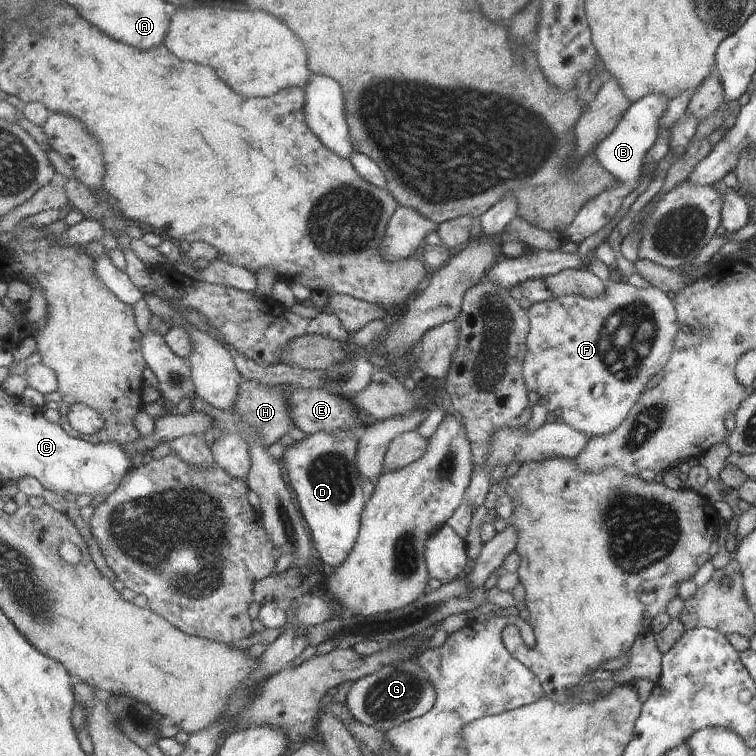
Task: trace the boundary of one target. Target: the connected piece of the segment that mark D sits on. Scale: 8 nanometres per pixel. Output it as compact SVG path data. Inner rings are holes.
M345 430L338 435L327 432L308 434L292 446L285 448L282 459L287 464L287 478L295 488L300 510L311 528L316 550L325 566L338 568L349 558L361 532L363 476L357 470L359 441Z

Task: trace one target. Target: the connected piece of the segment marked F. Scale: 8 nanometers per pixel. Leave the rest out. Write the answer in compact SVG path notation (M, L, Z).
M613 279L606 283L602 296L589 299L578 295L564 295L544 302L532 303L525 312L529 322L529 332L527 332L526 336L527 354L523 358L523 368L521 368L523 384L525 384L527 391L537 394L538 398L545 398L545 401L549 402L549 404L546 404L548 408L551 408L551 410L559 408L561 414L558 421L566 424L569 428L573 428L573 430L577 430L577 432L583 432L587 438L603 436L603 434L615 430L623 422L623 418L627 416L631 405L637 402L647 382L652 376L663 370L663 366L669 360L675 334L679 330L679 322L677 322L671 296L654 288L652 285L643 289L635 288L635 286L631 286L623 279Z

